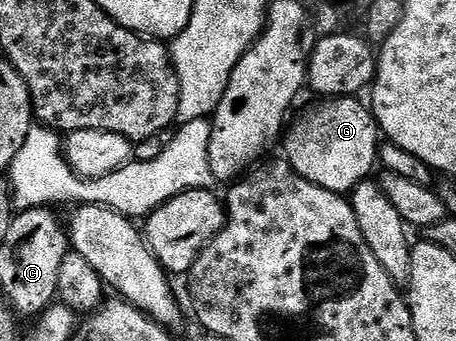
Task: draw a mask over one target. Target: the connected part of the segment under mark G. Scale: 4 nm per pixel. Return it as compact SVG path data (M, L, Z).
M337 96L320 101L310 108L283 138L285 160L299 175L336 194L349 194L360 182L365 182L379 158L380 130L367 104L361 105L355 96Z

